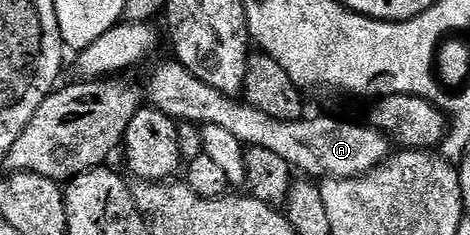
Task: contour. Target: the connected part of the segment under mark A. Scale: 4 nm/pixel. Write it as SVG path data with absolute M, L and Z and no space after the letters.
M170 60L167 66L160 67L151 76L148 102L153 109L164 112L178 122L224 128L247 147L268 148L268 152L276 152L276 156L288 160L295 171L303 170L306 173L303 175L314 180L361 178L364 174L371 174L392 154L391 139L369 124L361 126L358 122L341 122L338 118L281 122L268 116L268 112L260 112L245 100L220 92L212 88L212 84L204 84L204 80L192 76L192 72L188 72L176 60Z

